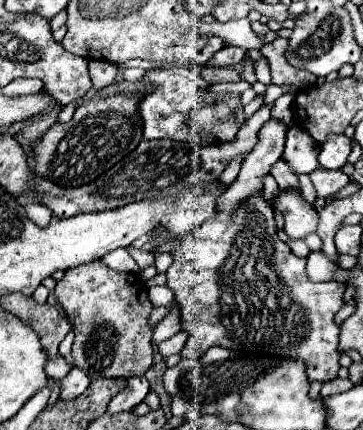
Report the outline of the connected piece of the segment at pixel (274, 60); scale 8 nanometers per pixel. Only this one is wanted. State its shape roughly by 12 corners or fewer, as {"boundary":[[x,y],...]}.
{"boundary":[[279,37],[262,47],[271,82],[298,89],[315,85],[317,77],[291,66],[285,52],[288,39]]}

